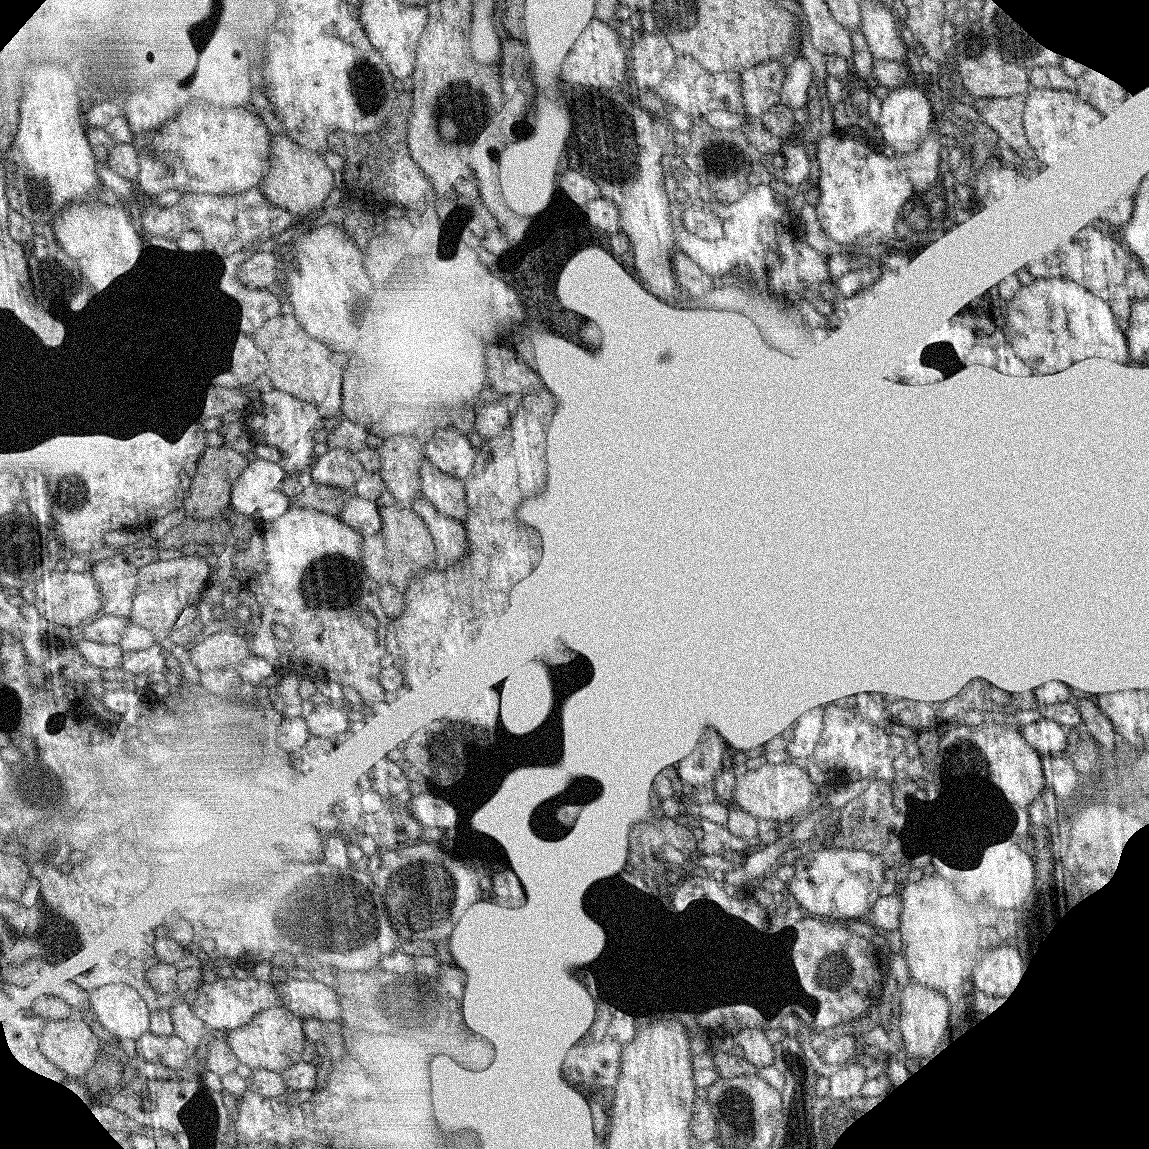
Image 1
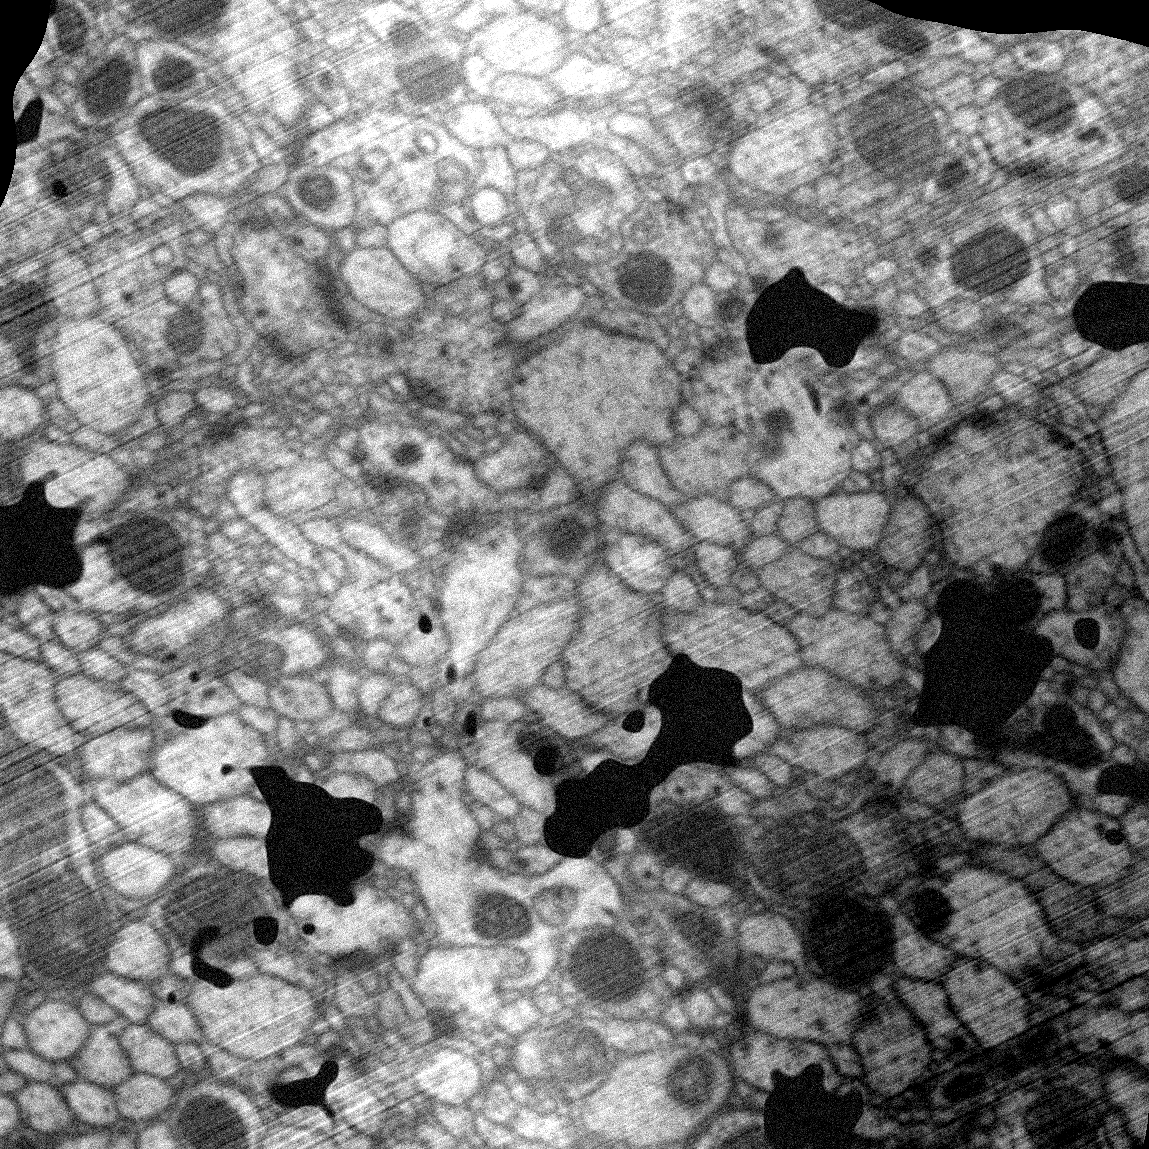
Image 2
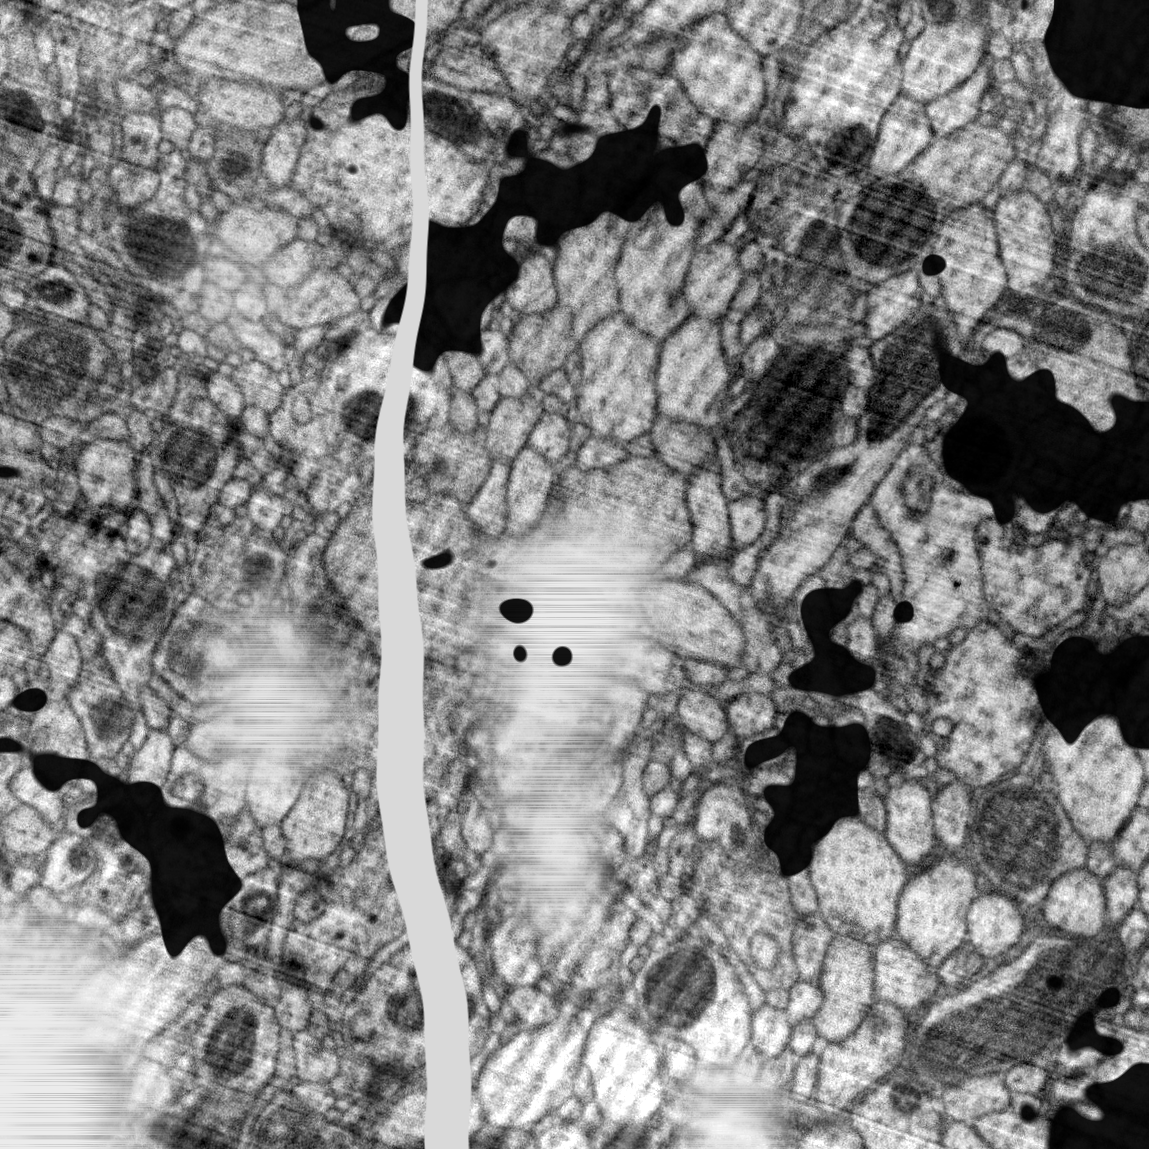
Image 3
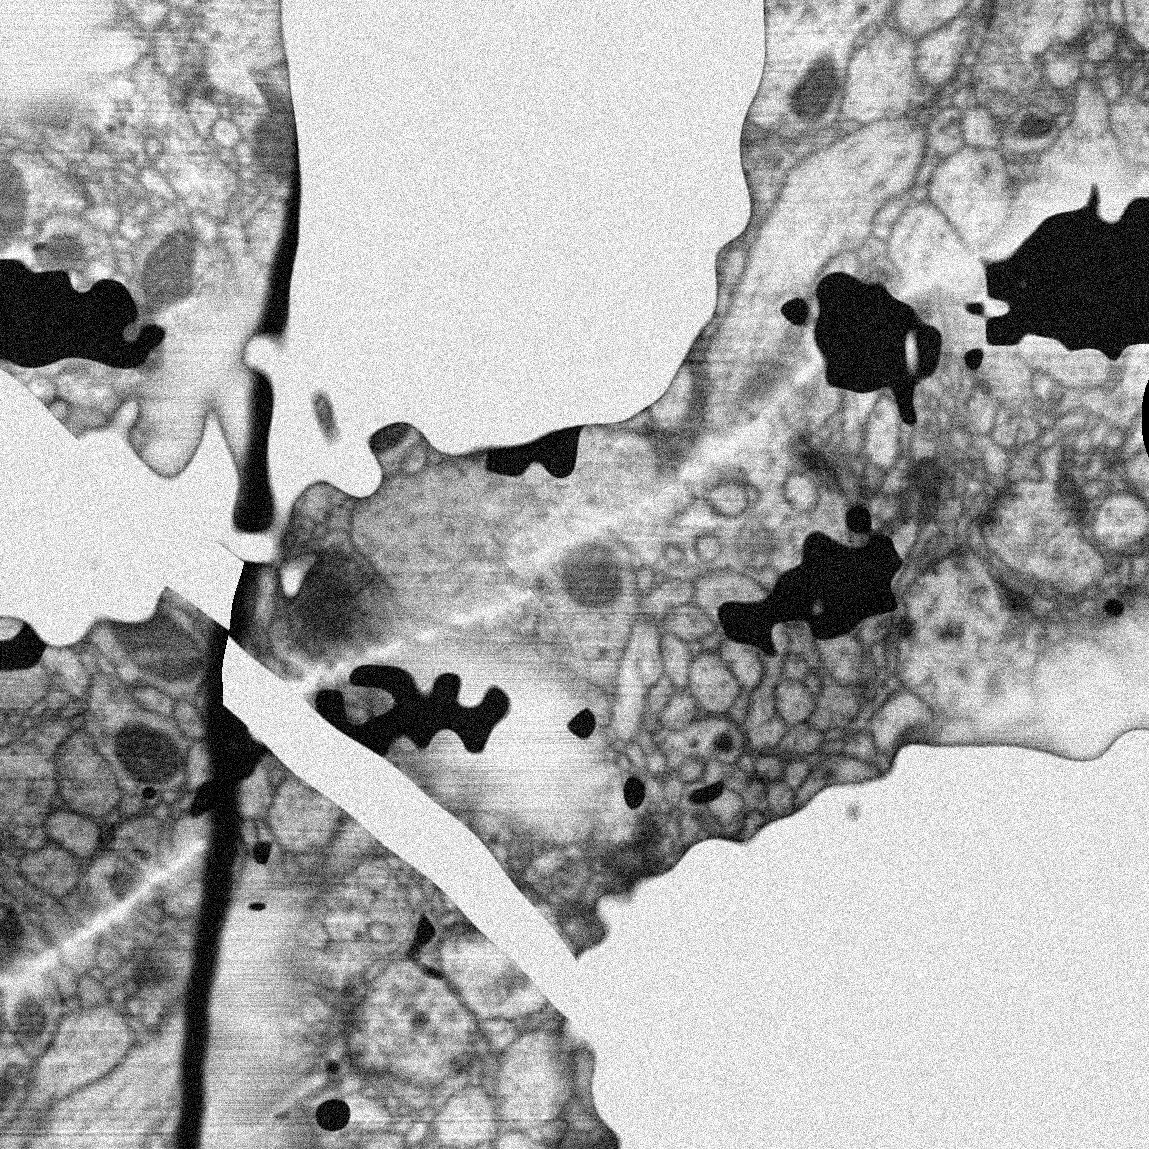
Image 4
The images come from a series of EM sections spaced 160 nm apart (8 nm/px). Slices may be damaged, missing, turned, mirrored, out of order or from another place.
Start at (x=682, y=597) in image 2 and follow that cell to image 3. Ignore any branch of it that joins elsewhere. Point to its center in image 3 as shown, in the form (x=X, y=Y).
(x=595, y=454)

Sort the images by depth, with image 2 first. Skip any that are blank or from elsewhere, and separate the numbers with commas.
2, 3, 1, 4

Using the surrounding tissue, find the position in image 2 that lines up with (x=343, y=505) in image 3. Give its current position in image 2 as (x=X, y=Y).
(x=692, y=380)

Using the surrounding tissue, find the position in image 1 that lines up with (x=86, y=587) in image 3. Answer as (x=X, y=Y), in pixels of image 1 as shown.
(x=290, y=937)

